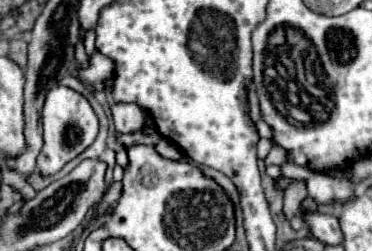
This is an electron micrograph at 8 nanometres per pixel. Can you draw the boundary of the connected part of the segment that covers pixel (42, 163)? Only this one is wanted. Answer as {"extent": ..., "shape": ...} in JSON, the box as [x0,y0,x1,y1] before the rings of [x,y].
{"extent":[38,85,98,175],"shape":[[[58,85],[48,91],[48,97],[42,109],[42,119],[44,119],[44,147],[38,155],[38,167],[42,175],[58,173],[68,161],[72,161],[84,149],[88,149],[98,135],[98,117],[94,109],[90,107],[84,95],[80,95],[70,87]]]}

